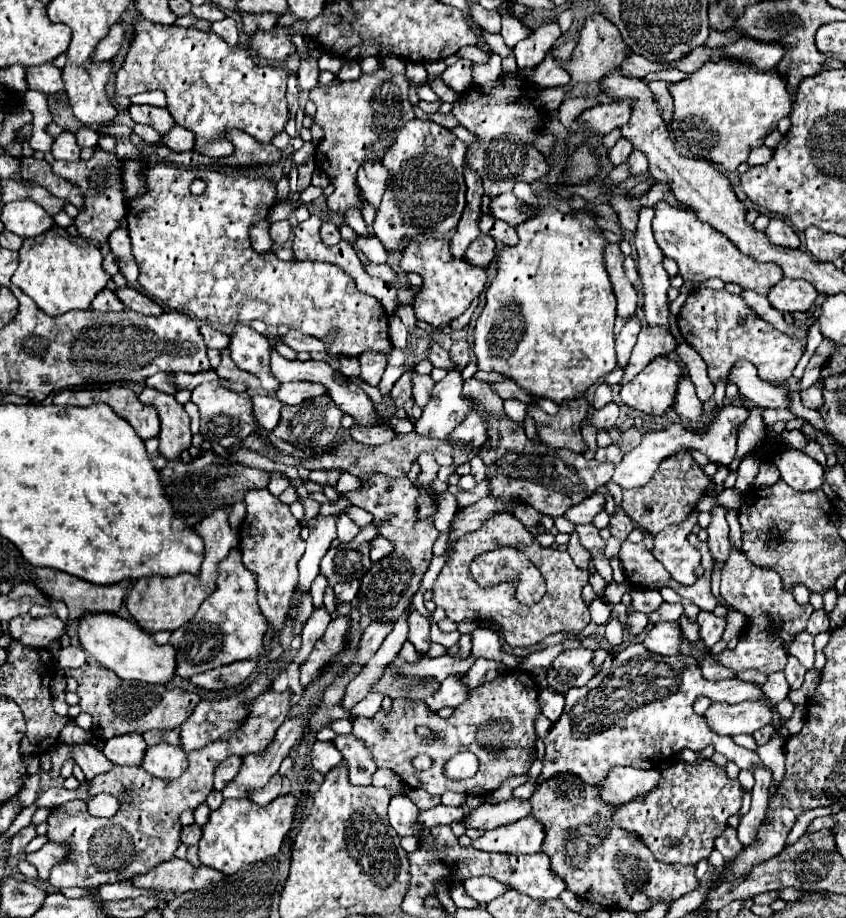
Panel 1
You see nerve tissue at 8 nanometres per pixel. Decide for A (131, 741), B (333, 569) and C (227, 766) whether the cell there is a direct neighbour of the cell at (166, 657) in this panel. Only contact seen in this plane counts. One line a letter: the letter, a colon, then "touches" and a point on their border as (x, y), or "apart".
A: apart
B: apart
C: apart

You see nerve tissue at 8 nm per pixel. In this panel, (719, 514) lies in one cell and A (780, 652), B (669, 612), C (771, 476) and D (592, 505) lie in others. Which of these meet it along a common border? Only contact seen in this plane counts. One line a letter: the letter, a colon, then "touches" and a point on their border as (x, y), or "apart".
A: touches (726, 556)
B: apart
C: apart
D: apart

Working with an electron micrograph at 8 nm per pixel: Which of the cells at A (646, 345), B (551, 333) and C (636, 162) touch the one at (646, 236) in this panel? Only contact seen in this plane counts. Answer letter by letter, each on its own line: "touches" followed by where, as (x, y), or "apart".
A: touches (659, 326)
B: apart
C: apart

